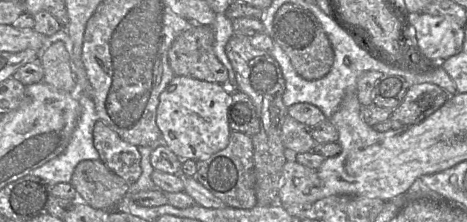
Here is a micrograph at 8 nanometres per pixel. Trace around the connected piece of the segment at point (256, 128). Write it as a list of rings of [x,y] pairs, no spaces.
[[[231,90],[228,122],[232,131],[254,136],[260,131],[260,120],[252,100],[245,93]]]

